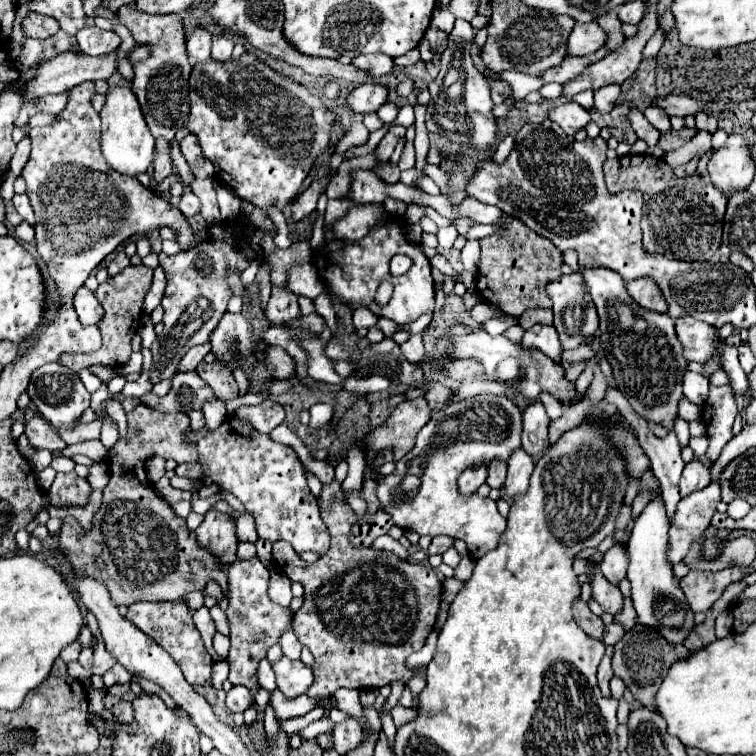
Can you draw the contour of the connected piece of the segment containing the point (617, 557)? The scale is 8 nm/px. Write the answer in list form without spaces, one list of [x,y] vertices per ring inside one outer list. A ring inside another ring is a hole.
[[[614,545],[606,555],[600,565],[602,575],[612,583],[618,585],[626,577],[626,567],[628,567],[628,555],[622,545]]]

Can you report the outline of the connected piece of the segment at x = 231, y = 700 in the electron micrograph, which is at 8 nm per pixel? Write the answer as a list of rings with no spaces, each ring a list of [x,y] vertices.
[[[232,687],[226,695],[226,707],[233,713],[246,711],[250,707],[250,691],[246,687]]]

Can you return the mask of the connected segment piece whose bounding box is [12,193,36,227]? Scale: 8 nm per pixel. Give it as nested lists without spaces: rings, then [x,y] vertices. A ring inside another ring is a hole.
[[[24,193],[24,195],[14,195],[14,199],[12,199],[12,203],[14,203],[14,207],[16,207],[16,211],[20,213],[20,217],[26,221],[26,223],[30,223],[32,227],[34,227],[34,211],[32,211],[32,205],[30,205],[30,199],[28,199],[28,195]]]

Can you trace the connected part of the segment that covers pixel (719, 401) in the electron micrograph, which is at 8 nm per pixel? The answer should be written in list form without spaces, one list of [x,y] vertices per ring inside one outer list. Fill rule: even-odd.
[[[724,385],[724,387],[710,387],[710,395],[704,403],[704,425],[708,429],[708,451],[706,459],[714,463],[724,449],[724,445],[734,437],[732,433],[732,423],[738,414],[734,391]]]

